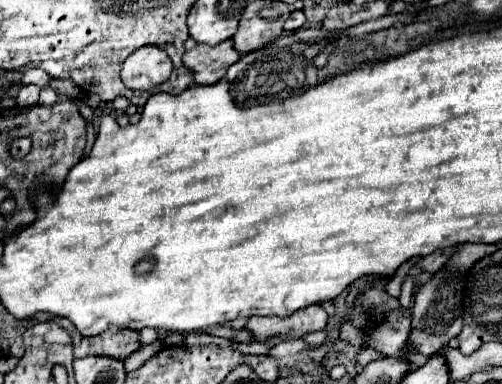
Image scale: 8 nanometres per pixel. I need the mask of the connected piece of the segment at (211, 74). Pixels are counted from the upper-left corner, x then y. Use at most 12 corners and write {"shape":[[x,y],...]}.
{"shape":[[232,41],[196,45],[184,65],[196,85],[214,85],[240,59]]}

